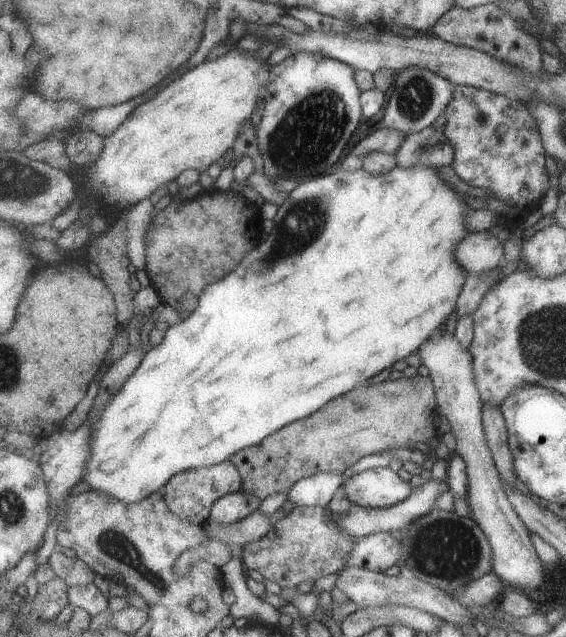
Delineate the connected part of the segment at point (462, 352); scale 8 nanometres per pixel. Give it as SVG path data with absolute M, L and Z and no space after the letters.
M449 331L445 335L435 333L431 339L422 343L416 353L430 371L434 383L439 413L447 417L456 437L456 450L466 463L468 475L467 500L471 508L471 517L485 532L493 549L494 573L506 581L508 589L522 591L531 601L545 603L547 588L544 584L543 564L531 541L531 532L525 527L509 497L503 491L501 478L497 471L492 453L487 445L483 427L483 406L475 385L475 369L471 363L469 351L457 341Z

